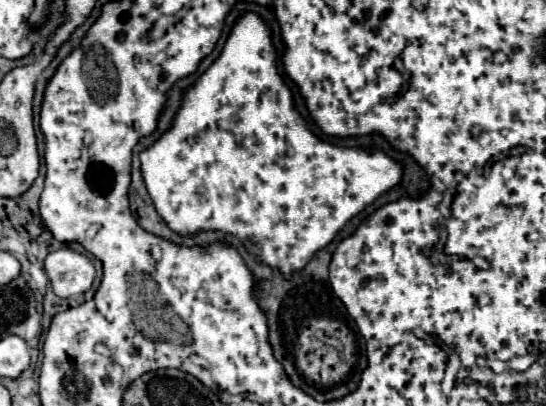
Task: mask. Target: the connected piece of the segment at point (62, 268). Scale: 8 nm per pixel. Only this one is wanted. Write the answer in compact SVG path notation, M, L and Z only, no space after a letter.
M58 249L44 261L44 271L58 297L82 295L92 287L94 263L72 249Z

